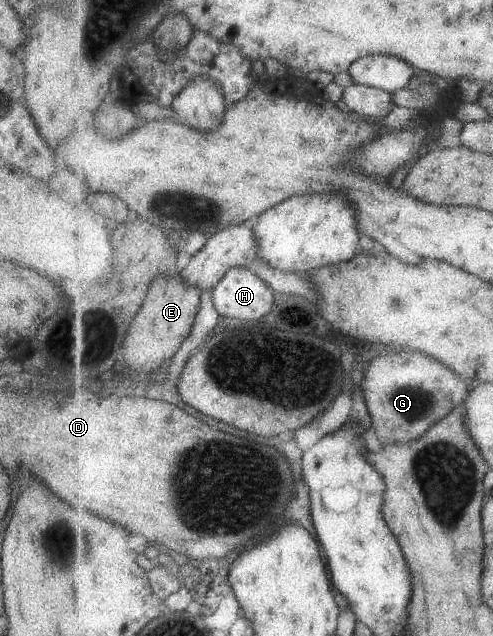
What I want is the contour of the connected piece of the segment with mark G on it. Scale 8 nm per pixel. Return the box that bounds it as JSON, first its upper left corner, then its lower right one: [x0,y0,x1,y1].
[359,349,469,445]

